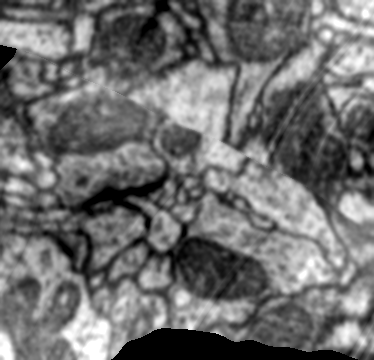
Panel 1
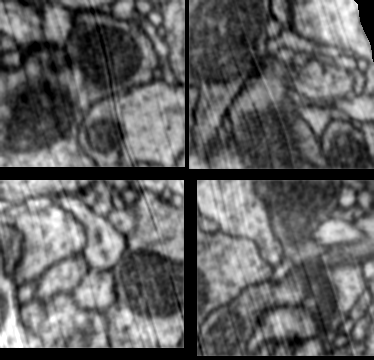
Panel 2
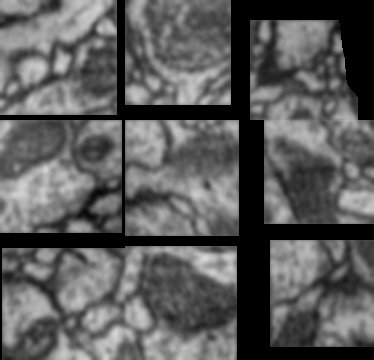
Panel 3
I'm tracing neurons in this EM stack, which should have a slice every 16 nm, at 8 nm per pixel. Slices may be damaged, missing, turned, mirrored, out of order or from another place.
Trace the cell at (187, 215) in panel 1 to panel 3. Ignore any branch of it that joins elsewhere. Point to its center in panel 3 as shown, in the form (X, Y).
(113, 227)

